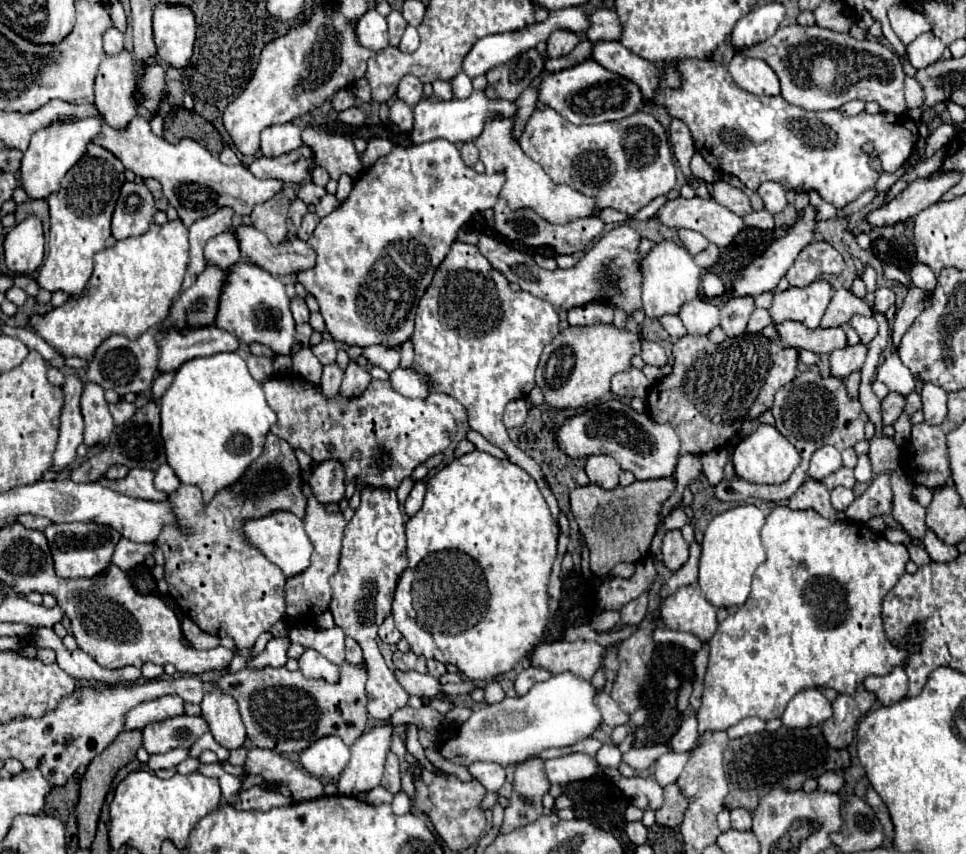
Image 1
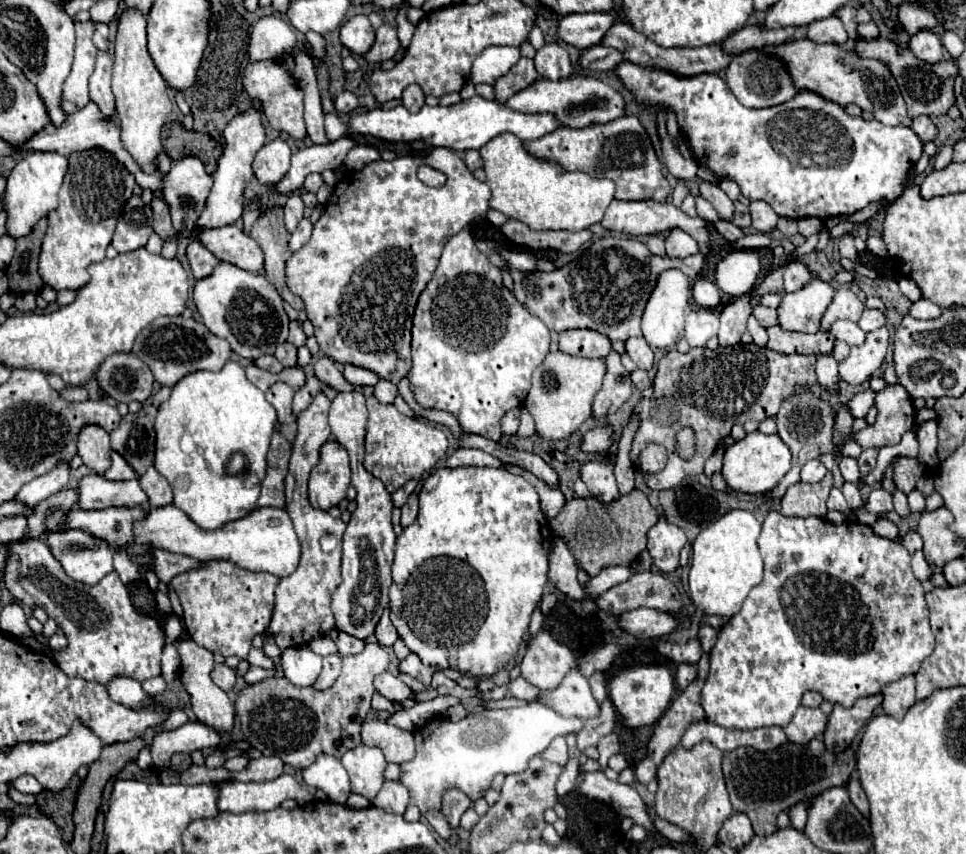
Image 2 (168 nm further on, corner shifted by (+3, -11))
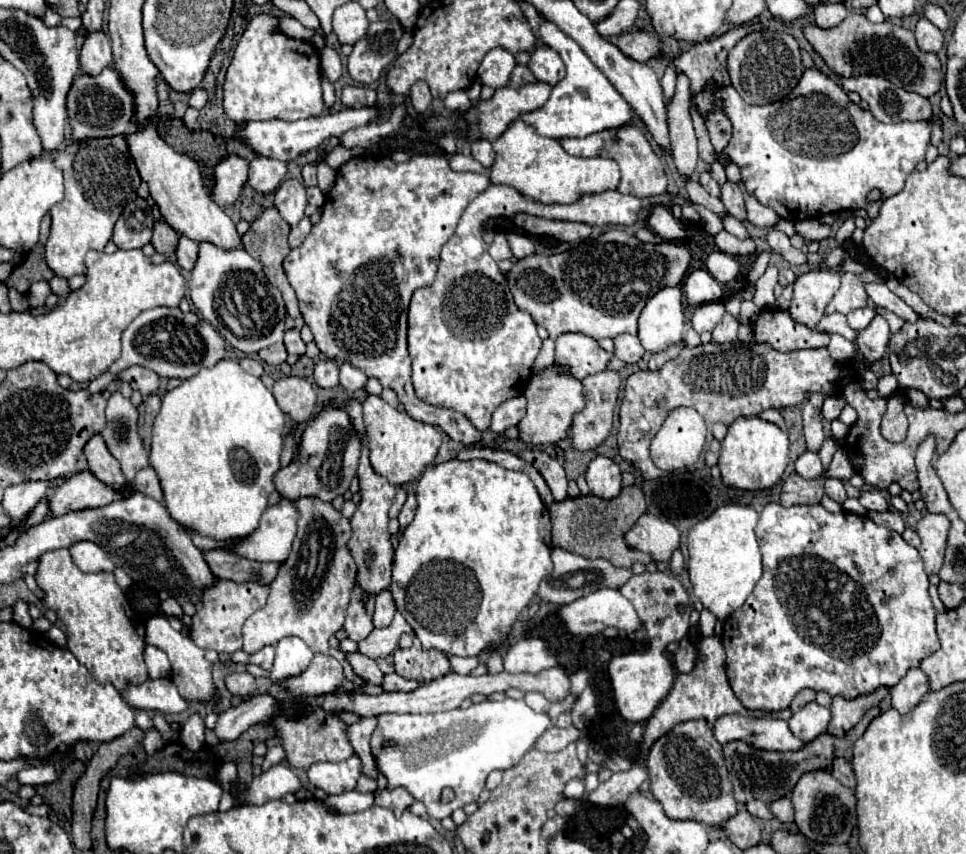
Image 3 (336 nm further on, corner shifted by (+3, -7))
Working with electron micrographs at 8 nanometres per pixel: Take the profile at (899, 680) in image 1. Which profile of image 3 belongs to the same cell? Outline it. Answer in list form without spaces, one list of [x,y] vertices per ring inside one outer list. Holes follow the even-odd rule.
[[[911,669],[893,689],[891,689],[891,703],[893,707],[905,715],[911,711],[921,697],[929,691],[929,679],[921,669]]]

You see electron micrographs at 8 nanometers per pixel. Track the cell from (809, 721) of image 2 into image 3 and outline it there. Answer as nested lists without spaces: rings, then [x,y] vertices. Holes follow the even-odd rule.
[[[811,701],[789,719],[789,729],[795,737],[809,743],[827,731],[829,721],[831,721],[831,711]]]

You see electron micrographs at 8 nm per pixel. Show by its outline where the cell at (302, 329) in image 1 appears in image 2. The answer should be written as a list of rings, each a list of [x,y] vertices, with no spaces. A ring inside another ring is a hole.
[[[283,343],[277,347],[275,357],[279,359],[279,363],[283,367],[293,367],[293,365],[297,365],[297,347],[291,343]]]

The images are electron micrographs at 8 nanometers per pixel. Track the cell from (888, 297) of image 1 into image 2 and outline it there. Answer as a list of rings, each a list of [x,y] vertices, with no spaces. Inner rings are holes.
[[[865,309],[857,325],[859,325],[863,331],[867,331],[867,333],[869,333],[869,331],[875,331],[875,329],[879,329],[879,327],[885,325],[885,315],[883,315],[879,309]]]

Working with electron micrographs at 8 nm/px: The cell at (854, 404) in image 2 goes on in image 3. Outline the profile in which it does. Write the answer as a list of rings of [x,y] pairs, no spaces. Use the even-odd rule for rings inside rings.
[[[835,395],[835,397],[827,397],[825,403],[823,403],[823,409],[821,409],[821,415],[827,419],[827,421],[833,421],[839,417],[841,409],[845,407],[845,399],[843,395]]]

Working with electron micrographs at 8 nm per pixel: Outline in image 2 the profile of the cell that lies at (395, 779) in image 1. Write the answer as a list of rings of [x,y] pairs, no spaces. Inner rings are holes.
[[[385,781],[377,797],[373,799],[375,807],[381,807],[387,813],[397,813],[397,815],[403,815],[407,803],[409,803],[409,791],[407,787],[401,785],[401,781]]]

